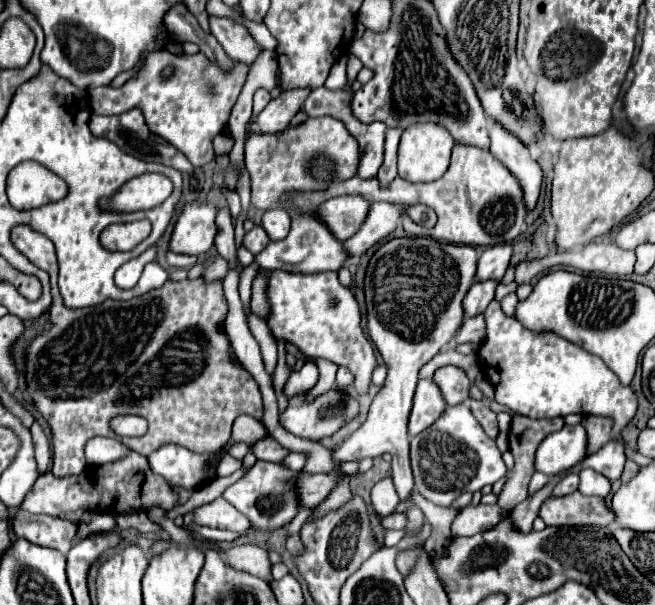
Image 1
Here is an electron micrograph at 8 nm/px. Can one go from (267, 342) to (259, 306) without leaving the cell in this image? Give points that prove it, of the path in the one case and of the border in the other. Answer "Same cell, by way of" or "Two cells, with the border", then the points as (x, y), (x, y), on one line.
Two cells, with the border (251, 314), (255, 314), (258, 318), (267, 321)

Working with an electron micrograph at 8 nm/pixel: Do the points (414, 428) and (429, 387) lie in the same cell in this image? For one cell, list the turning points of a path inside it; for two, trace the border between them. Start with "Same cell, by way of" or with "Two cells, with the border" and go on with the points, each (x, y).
Same cell, by way of (413, 422)

